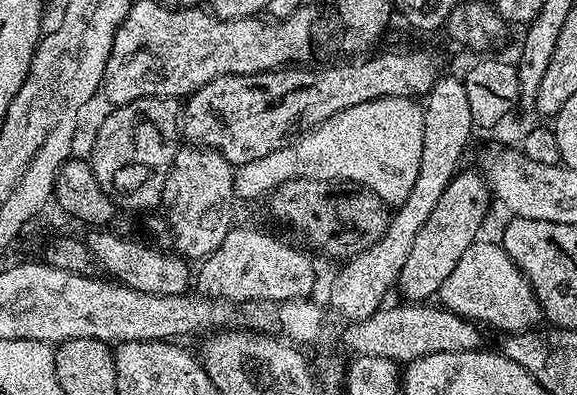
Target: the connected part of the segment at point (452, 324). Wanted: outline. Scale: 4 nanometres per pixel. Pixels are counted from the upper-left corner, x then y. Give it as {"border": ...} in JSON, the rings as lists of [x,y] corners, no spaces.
{"border":[[[439,304],[385,305],[362,322],[352,322],[344,330],[344,342],[353,355],[392,358],[397,364],[407,364],[422,356],[438,352],[466,352],[481,349],[481,327],[477,323],[445,310]]]}

